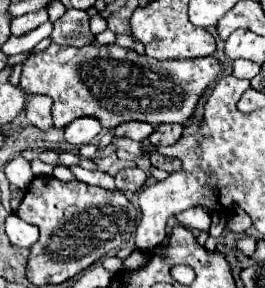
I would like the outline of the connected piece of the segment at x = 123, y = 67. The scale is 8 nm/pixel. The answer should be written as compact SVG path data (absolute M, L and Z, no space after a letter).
M52 42L46 50L32 54L24 62L20 84L24 86L24 90L32 94L46 94L54 100L52 116L56 128L64 128L66 124L70 124L80 116L94 116L102 122L104 128L112 128L130 120L142 120L158 126L162 122L186 124L194 116L202 94L210 86L214 86L224 74L226 74L226 66L218 58L190 58L190 60L162 62L148 56L140 56L138 52L128 48L118 48L116 44L100 46L100 48L74 48L74 46L58 46Z

